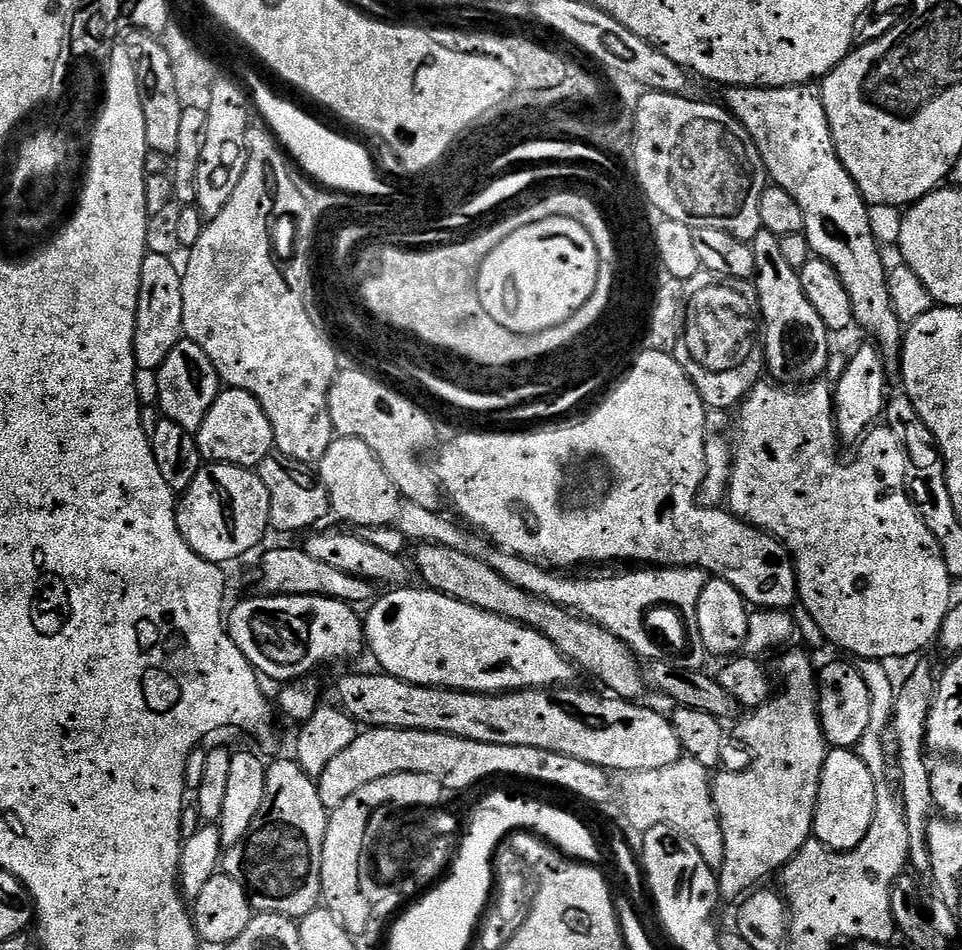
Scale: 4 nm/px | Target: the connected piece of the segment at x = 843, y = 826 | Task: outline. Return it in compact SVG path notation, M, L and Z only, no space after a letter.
M829 747L820 770L816 809L812 819L812 836L834 852L848 852L868 833L874 818L876 781L868 767L851 748Z

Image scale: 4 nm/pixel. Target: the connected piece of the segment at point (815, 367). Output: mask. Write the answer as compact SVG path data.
M761 230L750 242L754 254L754 287L756 289L756 302L758 305L758 344L762 349L762 364L773 381L784 386L803 386L817 378L823 377L828 370L830 353L828 353L828 339L830 333L818 310L810 306L810 298L802 290L802 282L797 269L786 262L782 255L780 237L772 232Z

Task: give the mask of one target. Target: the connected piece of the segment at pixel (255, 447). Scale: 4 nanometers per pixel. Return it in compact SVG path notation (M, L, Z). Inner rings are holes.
M225 387L194 434L201 457L213 464L233 464L239 468L259 469L262 458L274 450L270 418L249 392Z

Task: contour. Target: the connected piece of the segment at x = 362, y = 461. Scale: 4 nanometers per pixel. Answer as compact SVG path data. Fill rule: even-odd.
M336 436L318 462L318 479L328 491L328 507L333 517L345 520L348 526L386 526L395 524L402 497L390 482L390 474L382 470L382 462L374 458L374 450L353 436Z

